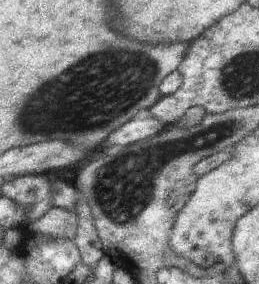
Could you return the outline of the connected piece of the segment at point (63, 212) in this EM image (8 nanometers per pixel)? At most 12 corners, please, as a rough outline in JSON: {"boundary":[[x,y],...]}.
{"boundary":[[51,208],[28,232],[73,239],[77,211]]}

